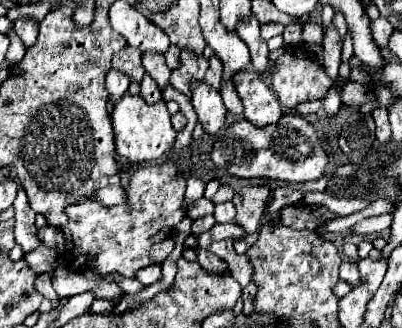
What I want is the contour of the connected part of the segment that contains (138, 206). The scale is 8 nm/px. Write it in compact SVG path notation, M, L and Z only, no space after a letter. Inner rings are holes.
M167 159L157 165L141 167L137 173L133 173L127 191L127 205L103 207L91 199L69 205L65 209L69 223L63 227L67 247L59 261L73 271L97 269L99 273L121 273L123 277L135 277L137 269L151 265L147 257L151 249L151 237L161 227L175 227L183 219L183 193L185 179L179 175L175 161Z

